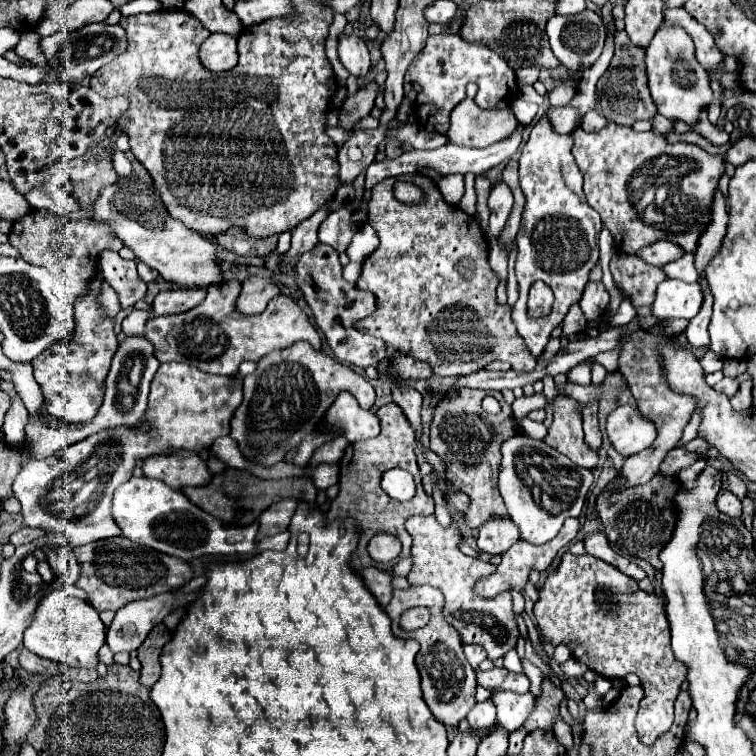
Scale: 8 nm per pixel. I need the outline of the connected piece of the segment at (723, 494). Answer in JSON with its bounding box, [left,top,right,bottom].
[717,491,741,517]

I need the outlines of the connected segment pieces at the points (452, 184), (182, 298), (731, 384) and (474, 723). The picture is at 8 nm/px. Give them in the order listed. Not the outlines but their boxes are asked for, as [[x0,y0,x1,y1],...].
[[437,175,465,205],[153,287,207,317],[715,377,739,397],[467,701,497,727]]

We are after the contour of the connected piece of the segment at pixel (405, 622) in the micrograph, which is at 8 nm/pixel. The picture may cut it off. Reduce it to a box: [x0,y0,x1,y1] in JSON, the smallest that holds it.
[399,607,429,631]

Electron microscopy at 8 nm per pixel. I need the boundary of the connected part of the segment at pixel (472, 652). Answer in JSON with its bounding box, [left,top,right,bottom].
[465,645,487,669]

